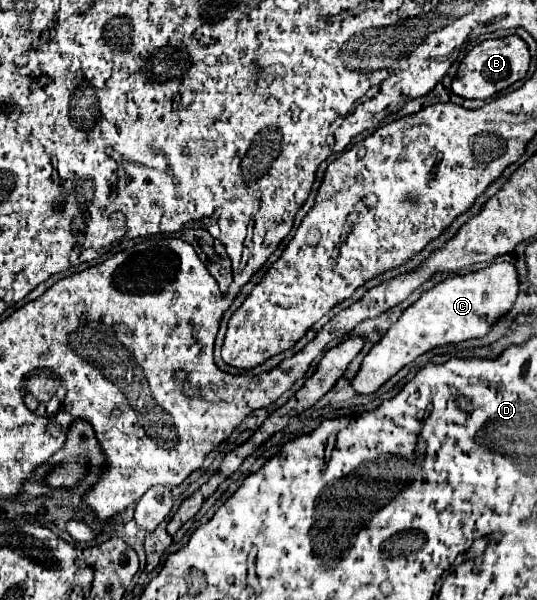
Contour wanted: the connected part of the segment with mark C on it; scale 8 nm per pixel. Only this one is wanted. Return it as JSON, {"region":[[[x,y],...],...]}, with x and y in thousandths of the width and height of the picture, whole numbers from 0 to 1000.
{"region":[[[929,437],[911,447],[873,453],[862,460],[840,460],[814,477],[791,483],[784,497],[765,507],[747,530],[728,540],[717,560],[676,597],[665,627],[654,643],[665,657],[695,657],[713,637],[739,623],[754,607],[791,590],[810,577],[862,570],[873,563],[899,563],[911,543],[955,513],[966,487],[966,460],[955,437]]]}

